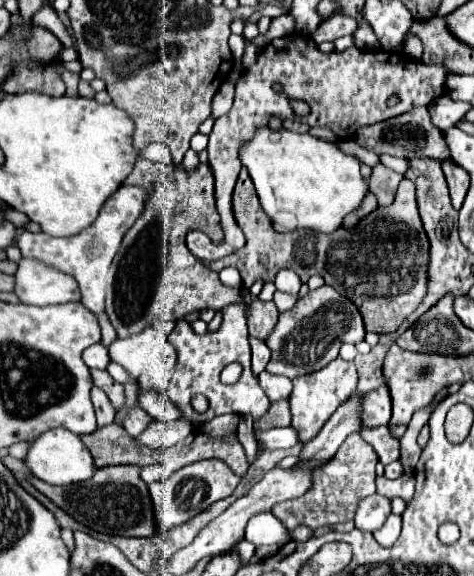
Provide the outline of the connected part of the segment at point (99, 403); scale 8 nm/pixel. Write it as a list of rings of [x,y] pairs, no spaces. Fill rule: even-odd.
[[[98,387],[92,389],[90,393],[92,397],[92,405],[94,405],[94,413],[96,413],[96,421],[98,421],[98,427],[104,427],[104,425],[110,425],[114,421],[114,407],[110,403],[110,399],[104,395],[104,391],[100,391]]]

